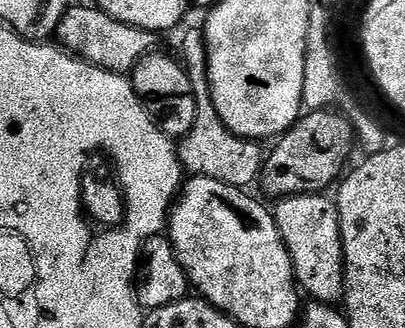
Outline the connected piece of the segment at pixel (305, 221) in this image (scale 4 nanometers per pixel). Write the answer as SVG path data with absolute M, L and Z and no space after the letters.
M305 194L303 196L286 196L274 204L276 225L282 234L282 242L292 259L292 269L296 275L297 285L312 295L313 301L321 304L335 305L344 294L344 247L340 237L340 215L336 209L335 199L324 194Z

